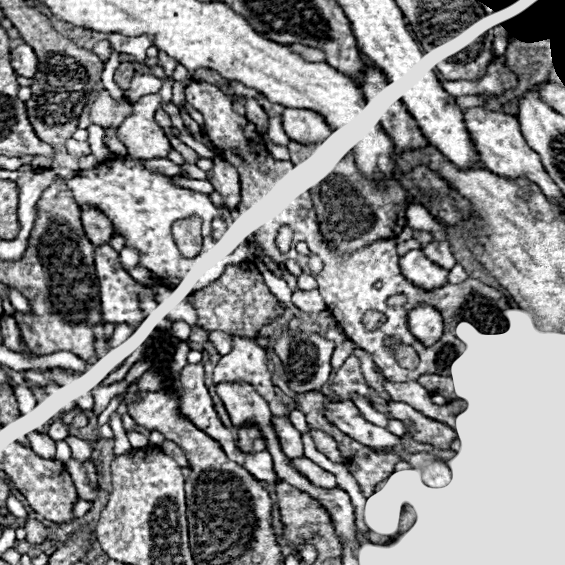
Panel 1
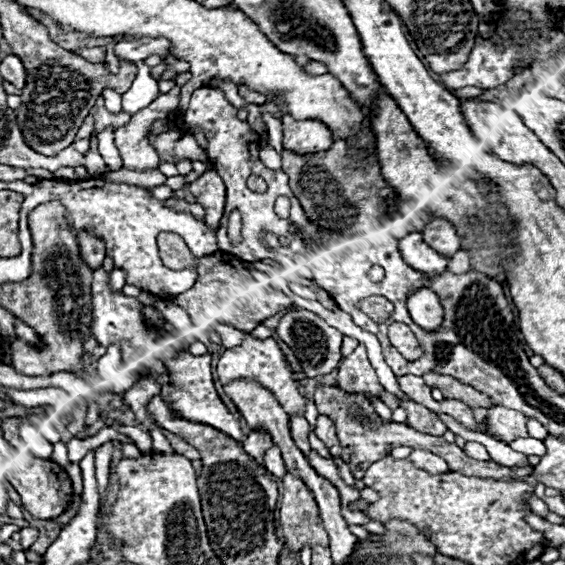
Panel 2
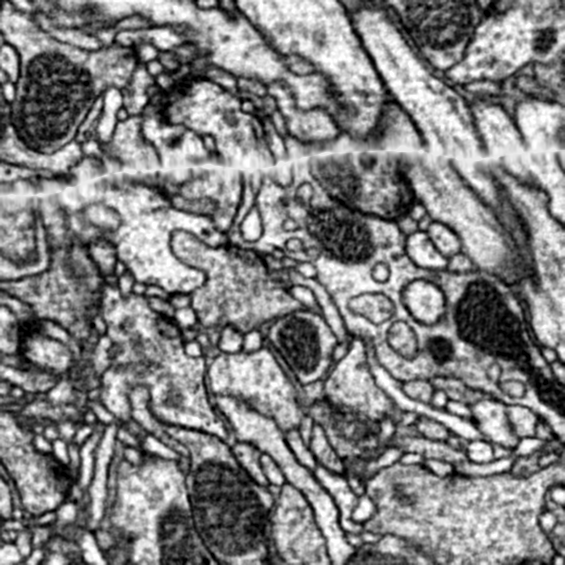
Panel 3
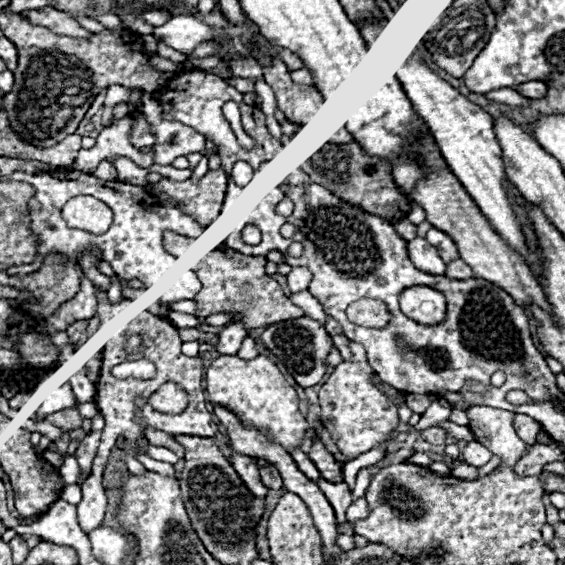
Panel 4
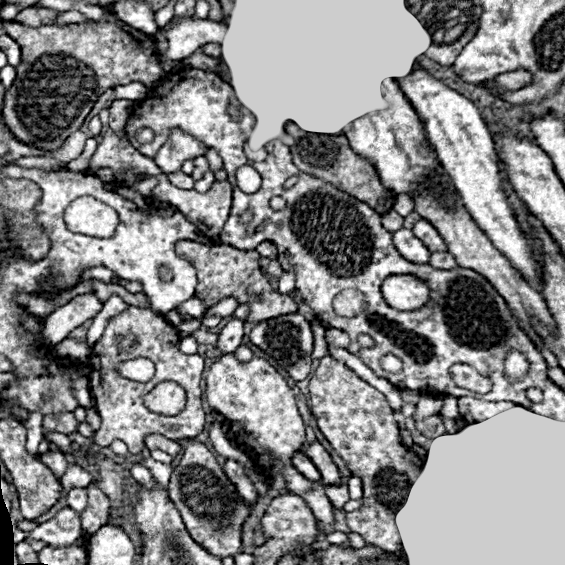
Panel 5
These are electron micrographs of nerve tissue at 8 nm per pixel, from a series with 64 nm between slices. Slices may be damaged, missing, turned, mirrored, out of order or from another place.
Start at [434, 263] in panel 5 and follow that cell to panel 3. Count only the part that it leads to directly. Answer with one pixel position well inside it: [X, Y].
[462, 263]

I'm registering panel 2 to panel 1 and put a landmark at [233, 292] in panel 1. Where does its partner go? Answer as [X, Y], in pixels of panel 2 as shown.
[217, 289]

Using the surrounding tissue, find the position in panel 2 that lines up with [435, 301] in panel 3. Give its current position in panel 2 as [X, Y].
[430, 302]

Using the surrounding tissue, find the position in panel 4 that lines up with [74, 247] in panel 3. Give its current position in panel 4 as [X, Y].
[63, 243]

